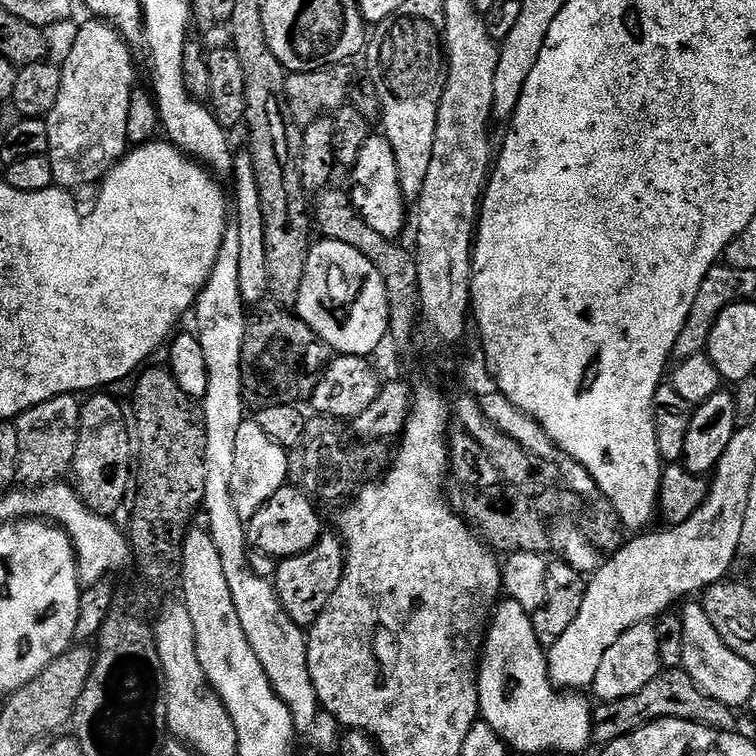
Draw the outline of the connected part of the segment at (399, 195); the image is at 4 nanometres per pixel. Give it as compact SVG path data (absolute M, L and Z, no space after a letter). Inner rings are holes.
M369 135L358 154L358 162L351 165L350 195L352 205L363 216L364 221L370 226L370 230L378 230L378 234L382 234L387 240L396 240L404 232L409 205L405 201L404 190L400 185L400 170L396 154L390 146L387 135L379 135Z

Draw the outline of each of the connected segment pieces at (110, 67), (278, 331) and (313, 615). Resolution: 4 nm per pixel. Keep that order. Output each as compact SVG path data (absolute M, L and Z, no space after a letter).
M92 18L89 21L89 24L81 26L68 57L65 58L64 64L62 63L58 102L50 113L52 126L50 159L54 166L56 184L65 190L84 188L87 184L99 185L113 166L124 159L130 148L127 119L130 118L131 94L138 84L136 68L132 65L134 53L111 24L99 18Z
M292 310L266 312L249 323L242 350L244 403L249 409L270 406L297 406L311 401L320 376L330 363L330 349Z
M325 533L311 548L300 555L285 557L278 562L274 577L280 604L288 611L288 616L300 628L311 629L312 624L326 610L330 598L337 592L344 577L346 549L343 539L335 533Z

